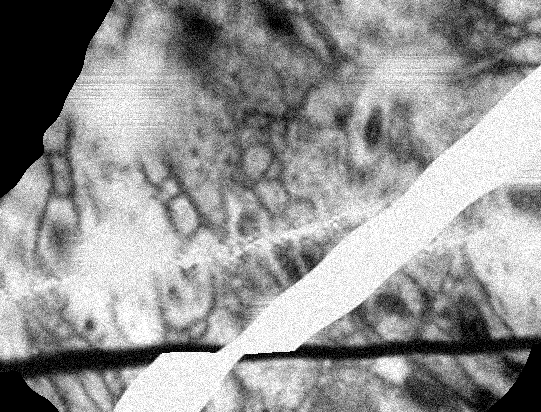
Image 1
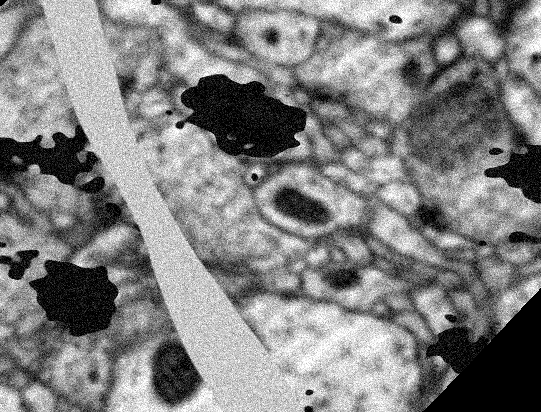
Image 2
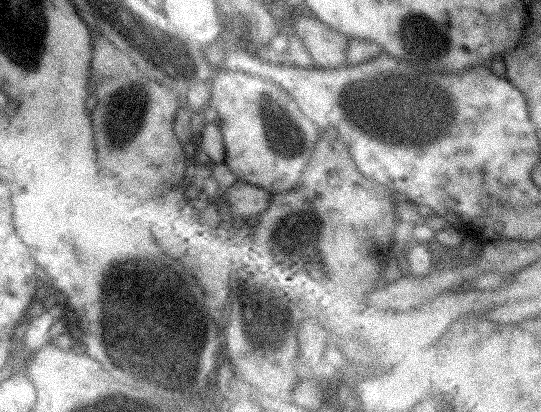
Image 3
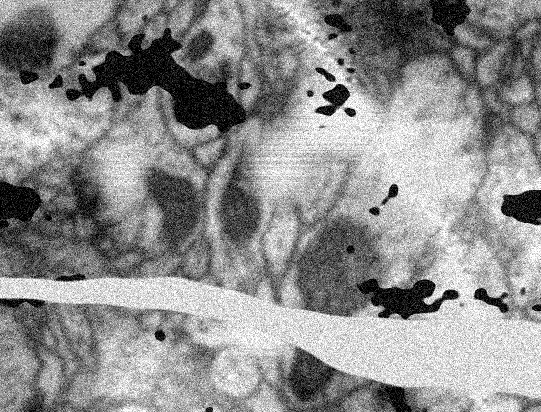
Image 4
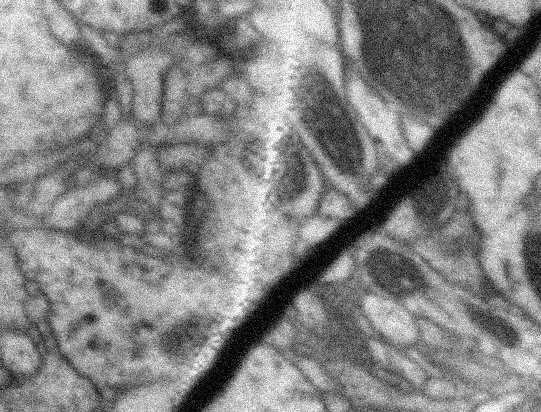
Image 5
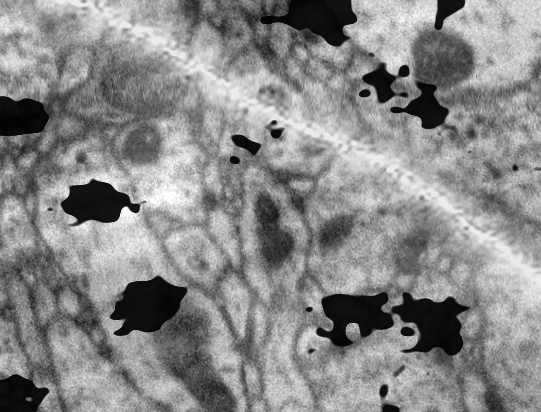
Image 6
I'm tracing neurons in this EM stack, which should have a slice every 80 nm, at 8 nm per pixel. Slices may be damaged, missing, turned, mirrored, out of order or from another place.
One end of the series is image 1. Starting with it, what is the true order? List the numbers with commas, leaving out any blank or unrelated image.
1, 2, 6, 4, 5, 3

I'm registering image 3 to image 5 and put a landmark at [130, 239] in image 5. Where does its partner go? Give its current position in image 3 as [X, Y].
[447, 223]

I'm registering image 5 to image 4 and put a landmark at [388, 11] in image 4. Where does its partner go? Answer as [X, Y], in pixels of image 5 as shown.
[484, 256]

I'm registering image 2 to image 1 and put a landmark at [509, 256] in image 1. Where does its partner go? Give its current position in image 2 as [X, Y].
[294, 330]

